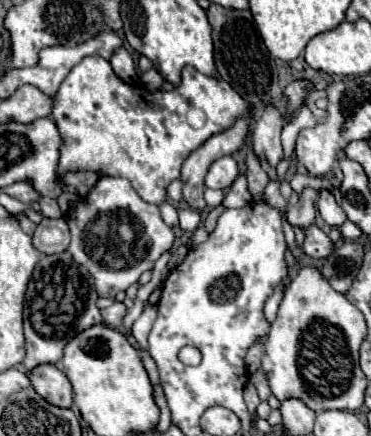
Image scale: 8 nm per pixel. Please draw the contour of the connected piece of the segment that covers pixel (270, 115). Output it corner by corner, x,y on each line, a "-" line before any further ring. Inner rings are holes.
267,104
253,124
253,150
257,156
267,156
271,166
277,166
283,158
281,130
285,124
285,116
273,104

